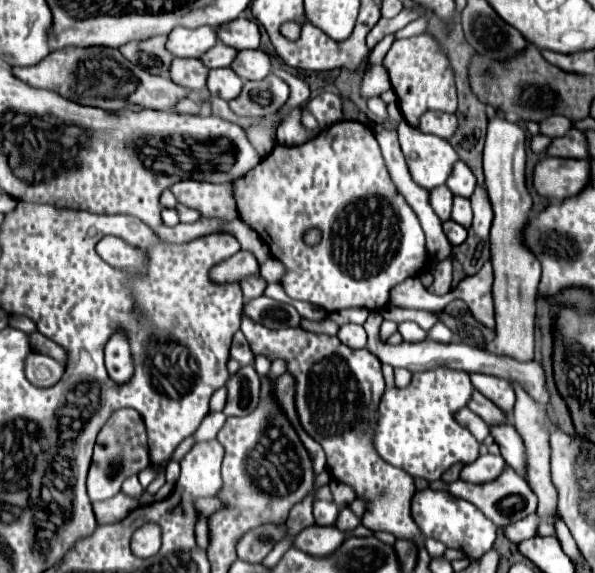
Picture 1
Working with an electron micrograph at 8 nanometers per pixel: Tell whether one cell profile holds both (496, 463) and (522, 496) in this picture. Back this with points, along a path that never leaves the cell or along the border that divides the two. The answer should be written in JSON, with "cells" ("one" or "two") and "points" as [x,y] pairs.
{"cells":"two","points":[[460,480],[475,484],[490,483],[490,481],[498,479],[498,477],[502,474],[502,471],[504,471],[504,469],[507,466]]}

